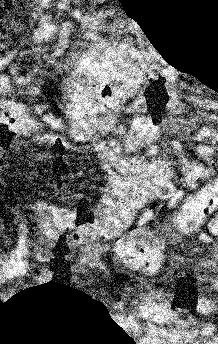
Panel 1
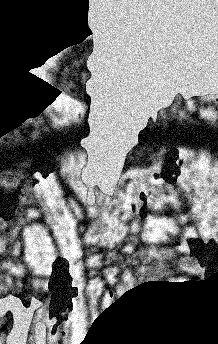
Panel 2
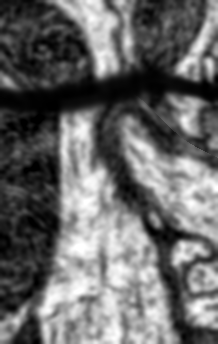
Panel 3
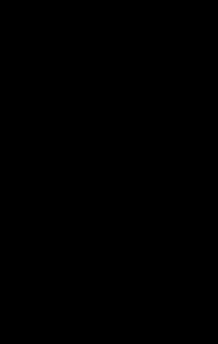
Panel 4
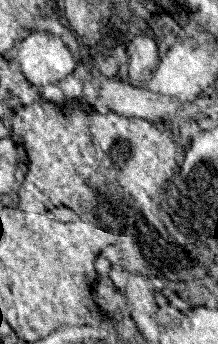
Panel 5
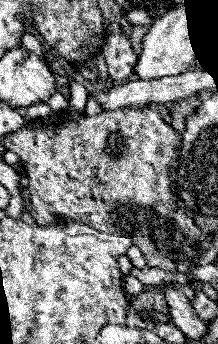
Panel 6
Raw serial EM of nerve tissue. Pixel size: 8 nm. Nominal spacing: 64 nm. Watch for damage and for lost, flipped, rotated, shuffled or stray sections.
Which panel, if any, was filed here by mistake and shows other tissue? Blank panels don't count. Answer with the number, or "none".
3

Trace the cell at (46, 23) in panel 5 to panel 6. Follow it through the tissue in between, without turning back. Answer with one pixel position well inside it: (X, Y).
(29, 42)

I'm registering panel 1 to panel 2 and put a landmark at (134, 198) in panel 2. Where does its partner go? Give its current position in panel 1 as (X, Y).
(126, 157)

